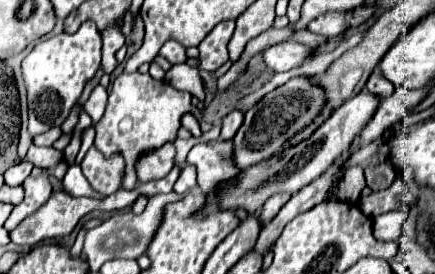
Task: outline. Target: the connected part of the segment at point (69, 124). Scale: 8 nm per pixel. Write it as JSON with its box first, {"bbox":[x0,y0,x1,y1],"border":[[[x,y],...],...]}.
{"bbox":[62,104,82,134],"border":[[[74,104],[70,116],[68,116],[68,118],[64,120],[64,124],[62,124],[62,132],[64,132],[64,134],[66,134],[66,132],[72,132],[72,130],[76,128],[76,124],[78,124],[78,116],[80,116],[80,110],[82,110],[82,106],[80,106],[80,104]]]}

